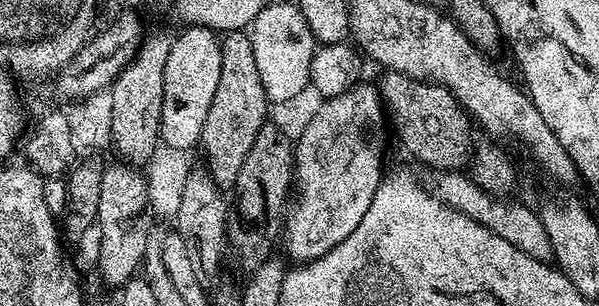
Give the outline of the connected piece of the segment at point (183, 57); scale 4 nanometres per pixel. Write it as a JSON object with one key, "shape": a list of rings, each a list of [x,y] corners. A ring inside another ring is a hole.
{"shape":[[[202,25],[182,28],[182,33],[172,38],[167,55],[167,63],[163,71],[163,107],[161,108],[160,140],[176,149],[192,150],[198,144],[203,129],[203,119],[207,117],[207,107],[214,98],[215,86],[219,83],[219,67],[221,66],[221,42],[218,34]]]}

